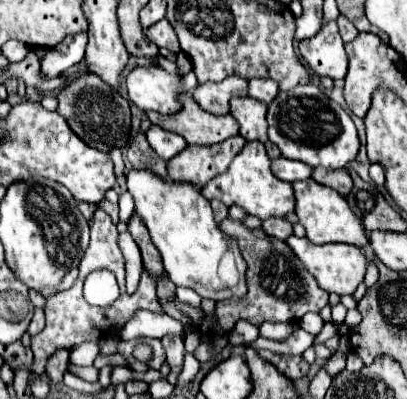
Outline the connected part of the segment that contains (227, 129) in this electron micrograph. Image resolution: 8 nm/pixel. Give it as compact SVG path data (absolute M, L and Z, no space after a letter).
M190 93L182 97L182 105L182 111L174 115L160 115L150 111L148 117L154 125L182 135L190 145L214 145L240 133L238 121L232 115L218 117L204 111Z

